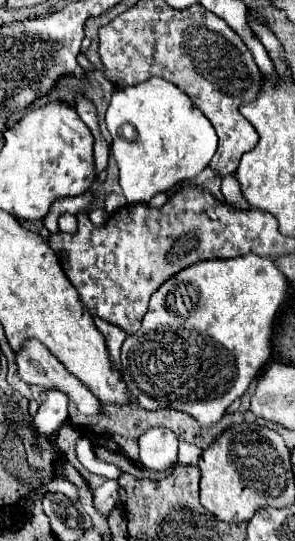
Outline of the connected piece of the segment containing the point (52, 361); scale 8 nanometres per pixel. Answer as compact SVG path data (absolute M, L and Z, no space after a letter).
M29 340L23 350L17 352L17 366L19 376L27 384L41 386L43 390L59 388L79 406L81 414L93 416L101 412L99 400L87 390L87 386L69 374L65 366L43 344L39 344L39 340Z

